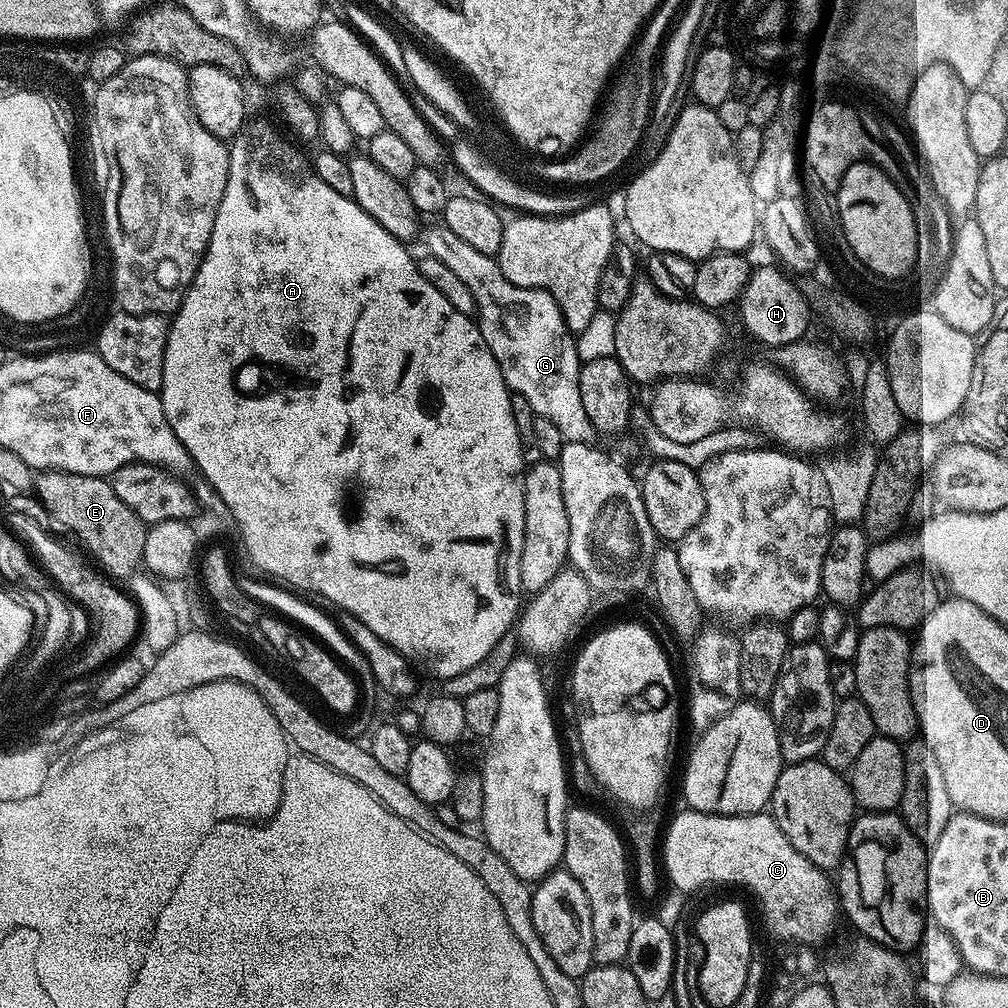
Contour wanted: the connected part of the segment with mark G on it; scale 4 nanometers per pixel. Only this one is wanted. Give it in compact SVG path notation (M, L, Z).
M437 226L424 236L427 255L438 258L466 282L476 299L480 333L504 375L504 381L515 395L530 402L533 413L548 418L558 426L565 441L586 444L597 439L596 428L586 418L582 394L576 396L580 365L576 352L577 337L564 336L568 327L564 315L549 292L540 288L514 286L502 274L499 263L486 254L478 254L474 246L462 242L449 228Z

